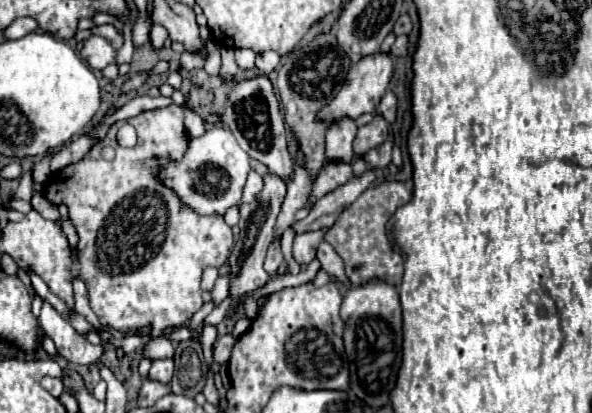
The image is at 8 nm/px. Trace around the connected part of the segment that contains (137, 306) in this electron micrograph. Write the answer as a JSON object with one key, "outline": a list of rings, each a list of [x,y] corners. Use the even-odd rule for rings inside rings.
{"outline":[[[171,104],[167,108],[141,112],[123,122],[115,122],[107,136],[97,142],[79,162],[53,172],[47,178],[43,196],[55,206],[65,204],[69,208],[69,220],[79,236],[79,254],[71,256],[69,274],[71,280],[79,276],[87,284],[89,304],[101,324],[123,334],[151,328],[151,334],[159,336],[165,328],[181,328],[203,306],[199,288],[201,274],[207,266],[221,268],[227,262],[233,246],[233,234],[221,214],[197,214],[159,178],[163,166],[183,160],[183,154],[187,152],[189,134],[183,124],[183,108]],[[123,122],[129,122],[137,130],[137,144],[133,148],[123,148],[117,144],[117,130]],[[105,146],[115,150],[113,160],[101,158],[101,150]]]}

